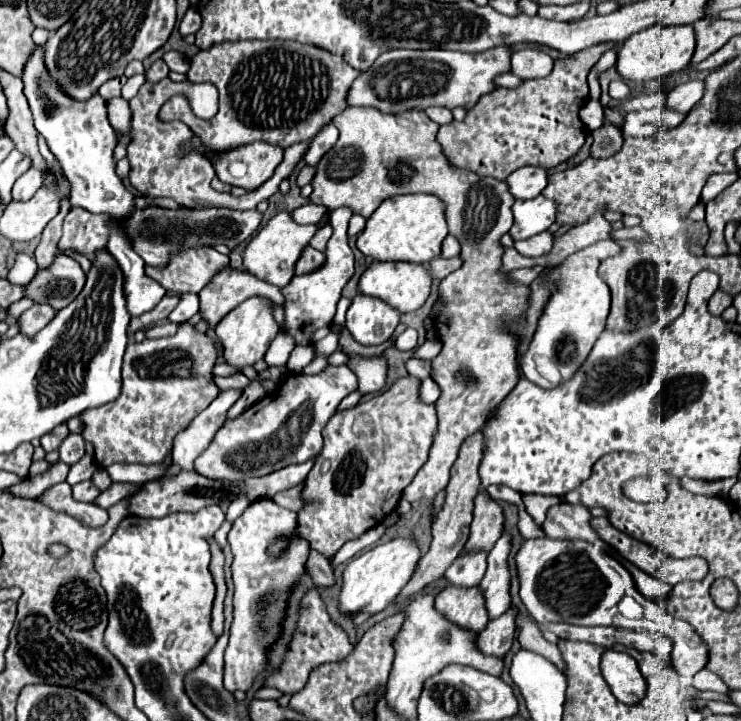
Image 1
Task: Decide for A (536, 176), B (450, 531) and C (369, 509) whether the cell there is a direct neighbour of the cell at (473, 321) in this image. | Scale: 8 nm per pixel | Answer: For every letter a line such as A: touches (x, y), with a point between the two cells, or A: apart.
A: touches (509, 190)
B: touches (457, 456)
C: touches (428, 451)

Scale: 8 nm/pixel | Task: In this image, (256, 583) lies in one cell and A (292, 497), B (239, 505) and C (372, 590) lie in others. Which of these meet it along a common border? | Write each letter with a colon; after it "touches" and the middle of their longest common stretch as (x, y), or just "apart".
A: touches (283, 507)
B: touches (241, 514)
C: apart

